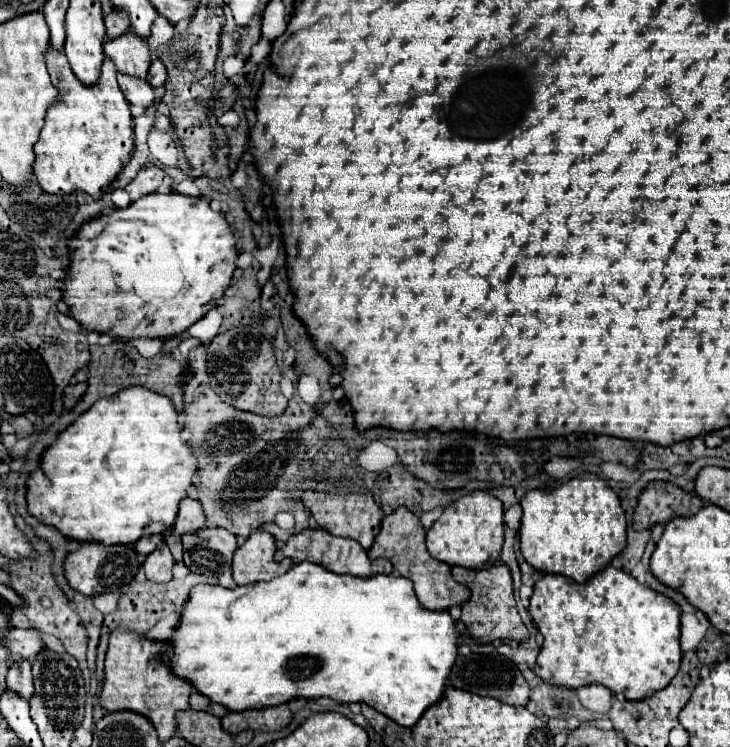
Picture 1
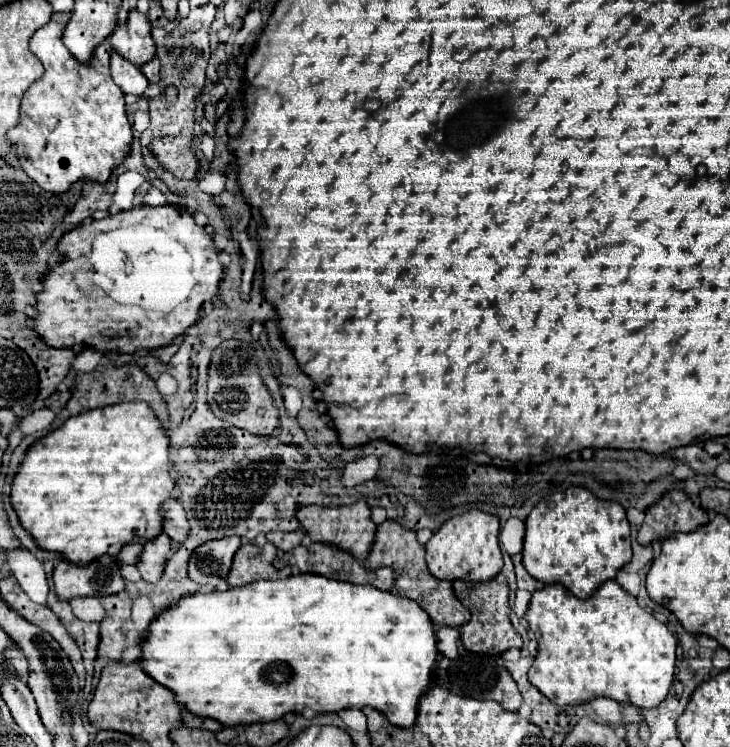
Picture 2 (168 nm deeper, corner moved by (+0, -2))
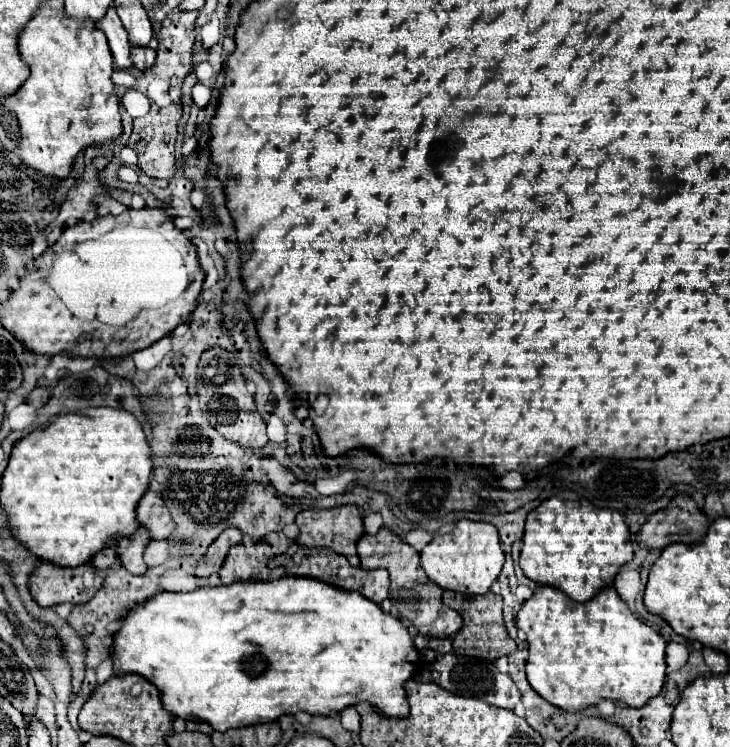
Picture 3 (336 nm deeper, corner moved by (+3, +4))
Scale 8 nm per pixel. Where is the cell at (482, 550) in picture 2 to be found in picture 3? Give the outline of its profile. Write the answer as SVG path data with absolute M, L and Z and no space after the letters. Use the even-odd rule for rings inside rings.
M462 519L456 523L454 531L448 535L434 535L432 543L428 543L422 551L420 551L420 563L422 569L426 571L428 579L432 583L436 583L442 589L450 589L456 593L464 593L464 595L484 595L490 591L492 583L498 579L502 565L504 565L504 551L500 545L500 539L496 535L496 529L490 527L490 523L476 523L476 521L468 521Z

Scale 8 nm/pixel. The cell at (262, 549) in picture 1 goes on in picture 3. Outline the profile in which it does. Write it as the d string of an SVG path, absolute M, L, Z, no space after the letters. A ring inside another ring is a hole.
M252 543L252 545L236 545L230 549L222 569L220 569L220 579L222 585L230 585L234 581L272 581L280 579L284 573L282 571L272 571L268 569L268 559L274 557L276 551L264 543Z

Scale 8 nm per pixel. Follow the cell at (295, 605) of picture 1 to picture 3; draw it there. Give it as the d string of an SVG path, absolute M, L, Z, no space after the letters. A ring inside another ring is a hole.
M282 577L276 581L236 581L232 585L220 587L200 587L190 593L158 593L152 599L144 601L142 605L134 605L128 609L126 617L122 619L122 627L114 633L112 643L112 659L114 659L114 675L136 673L144 679L152 681L154 687L160 691L162 707L180 719L200 719L210 723L214 731L228 731L236 727L248 727L258 723L276 721L282 715L296 715L298 711L306 711L310 715L330 715L340 713L346 707L358 705L366 701L374 705L386 717L406 717L408 715L408 701L404 691L404 681L408 681L418 667L420 653L414 649L412 637L408 629L402 625L400 619L384 613L376 603L368 603L364 595L356 595L356 591L336 591L336 587L328 587L326 583L316 583L316 579L292 579Z

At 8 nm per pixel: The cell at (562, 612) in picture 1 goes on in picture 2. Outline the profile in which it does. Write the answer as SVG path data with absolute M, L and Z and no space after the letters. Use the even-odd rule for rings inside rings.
M615 579L605 581L589 599L577 599L561 583L545 585L533 593L525 619L539 643L539 655L529 669L529 681L553 703L577 705L593 697L609 697L635 707L659 707L667 697L675 677L677 639L665 623L647 613Z

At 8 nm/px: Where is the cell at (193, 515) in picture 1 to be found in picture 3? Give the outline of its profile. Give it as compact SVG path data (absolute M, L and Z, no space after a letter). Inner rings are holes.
M146 491L136 507L136 519L140 521L142 527L148 529L152 539L166 539L172 529L176 527L172 523L172 517L164 505L164 501L154 493Z

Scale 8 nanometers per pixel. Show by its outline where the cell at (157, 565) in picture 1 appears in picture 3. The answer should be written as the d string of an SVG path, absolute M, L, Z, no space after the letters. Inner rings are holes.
M138 527L138 531L134 531L132 535L118 539L118 549L116 551L118 551L122 567L128 573L132 573L132 575L144 575L146 573L148 567L142 559L142 553L144 553L148 541L150 541L150 535L142 527Z

